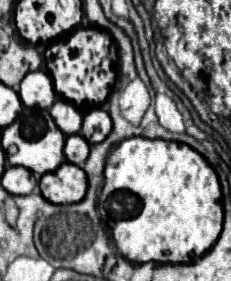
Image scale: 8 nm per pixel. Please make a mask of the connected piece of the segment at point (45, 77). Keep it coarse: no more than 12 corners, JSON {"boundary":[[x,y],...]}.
{"boundary":[[45,70],[21,80],[19,98],[27,108],[51,108],[57,100]]}

